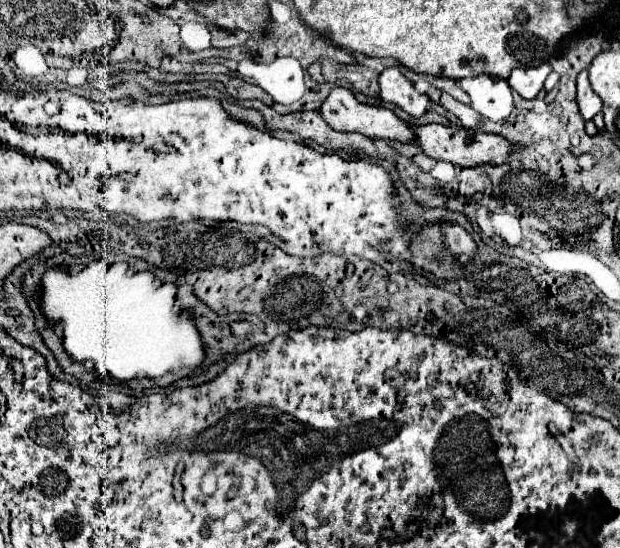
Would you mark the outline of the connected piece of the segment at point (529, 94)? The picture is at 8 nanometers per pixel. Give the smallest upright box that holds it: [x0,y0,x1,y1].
[509,64,551,100]

